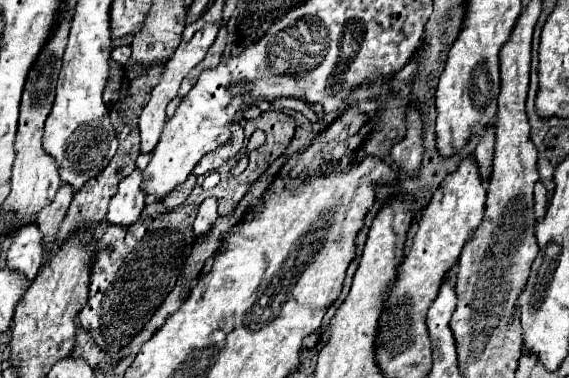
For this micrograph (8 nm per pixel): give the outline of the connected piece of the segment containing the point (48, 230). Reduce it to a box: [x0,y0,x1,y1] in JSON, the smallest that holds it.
[37,183,73,241]

